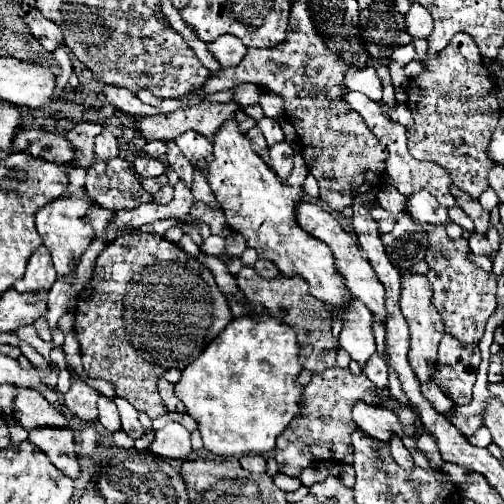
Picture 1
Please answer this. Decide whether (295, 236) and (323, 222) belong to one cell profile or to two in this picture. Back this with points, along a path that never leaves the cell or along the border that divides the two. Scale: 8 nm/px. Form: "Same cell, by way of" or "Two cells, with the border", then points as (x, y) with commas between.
Two cells, with the border (303, 200), (298, 202), (298, 205), (295, 207), (295, 221), (310, 236), (314, 236), (314, 238), (327, 244), (342, 274)

